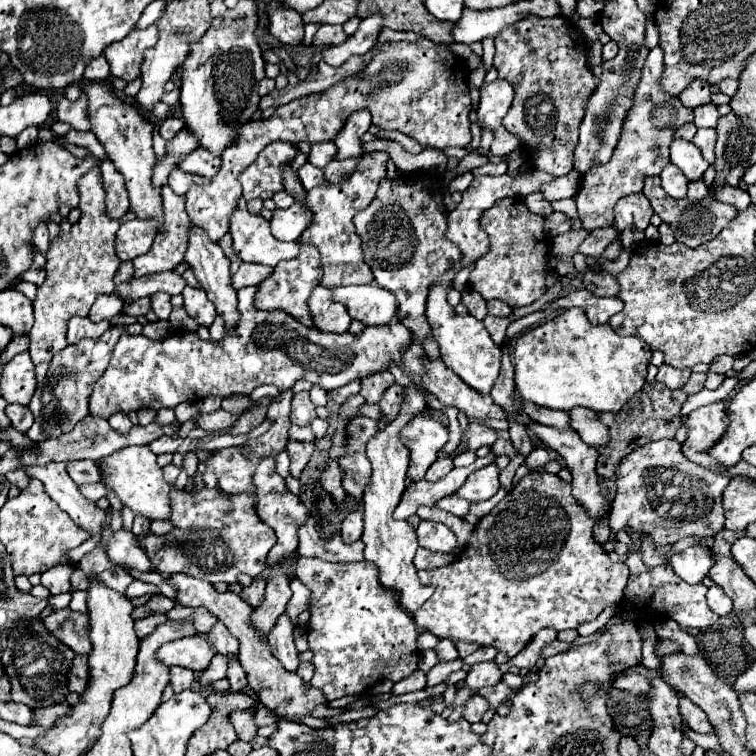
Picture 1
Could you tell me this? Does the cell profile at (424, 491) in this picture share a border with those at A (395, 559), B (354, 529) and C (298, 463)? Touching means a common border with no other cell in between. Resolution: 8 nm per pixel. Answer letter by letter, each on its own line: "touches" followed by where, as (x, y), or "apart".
A: touches (396, 507)
B: apart
C: apart

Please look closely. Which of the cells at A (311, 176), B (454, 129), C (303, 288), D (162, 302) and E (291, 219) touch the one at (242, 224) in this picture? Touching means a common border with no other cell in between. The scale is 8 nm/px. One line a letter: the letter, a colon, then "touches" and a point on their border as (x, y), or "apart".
A: apart
B: touches (228, 219)
C: touches (291, 258)
D: apart
E: touches (276, 237)

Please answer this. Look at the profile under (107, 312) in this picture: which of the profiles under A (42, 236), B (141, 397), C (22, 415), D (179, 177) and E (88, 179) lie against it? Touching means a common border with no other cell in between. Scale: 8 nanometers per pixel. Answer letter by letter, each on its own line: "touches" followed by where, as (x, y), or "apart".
A: apart
B: apart
C: apart
D: apart
E: touches (97, 298)

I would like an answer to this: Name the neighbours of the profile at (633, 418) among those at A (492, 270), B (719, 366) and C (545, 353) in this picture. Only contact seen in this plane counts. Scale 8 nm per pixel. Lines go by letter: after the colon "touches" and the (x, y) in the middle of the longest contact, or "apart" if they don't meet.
A: apart
B: apart
C: touches (625, 404)

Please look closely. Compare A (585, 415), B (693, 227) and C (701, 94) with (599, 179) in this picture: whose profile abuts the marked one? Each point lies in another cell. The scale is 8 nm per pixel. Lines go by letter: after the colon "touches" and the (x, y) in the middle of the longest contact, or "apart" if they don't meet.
A: apart
B: touches (645, 178)
C: touches (684, 104)

